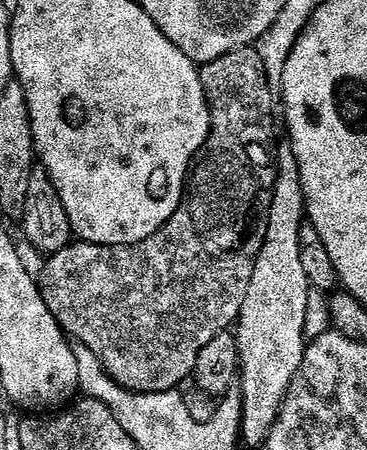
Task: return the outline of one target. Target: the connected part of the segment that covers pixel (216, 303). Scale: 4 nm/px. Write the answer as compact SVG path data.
M251 46L248 48L237 48L232 50L228 54L224 54L220 58L216 58L212 62L201 65L200 71L202 73L202 85L206 91L206 104L210 108L210 133L208 138L204 142L204 146L198 151L197 156L194 158L194 163L188 173L188 179L184 189L185 198L180 202L178 209L172 214L172 218L168 218L168 222L160 230L156 230L156 234L152 234L148 238L144 238L140 242L135 244L125 244L124 246L100 246L99 244L87 244L85 242L71 242L66 248L61 249L58 253L51 255L46 265L42 268L42 276L37 277L38 287L42 289L42 297L44 302L48 306L50 313L56 318L56 322L61 326L63 332L71 341L83 344L92 350L93 354L96 354L97 358L104 366L104 370L111 376L120 387L127 388L132 392L173 392L182 384L185 380L189 381L194 374L194 367L196 366L196 360L200 355L200 350L204 349L204 346L208 345L208 342L212 341L221 332L227 331L237 321L240 310L244 306L244 298L248 294L248 282L252 278L252 270L256 266L256 258L260 254L260 250L264 246L264 238L266 237L266 227L268 226L268 214L270 213L270 207L272 206L272 194L274 193L274 178L276 175L276 160L275 157L270 157L270 139L274 136L274 104L276 108L276 96L275 93L270 91L270 83L268 82L268 74L264 70L264 62L260 58L257 47Z

